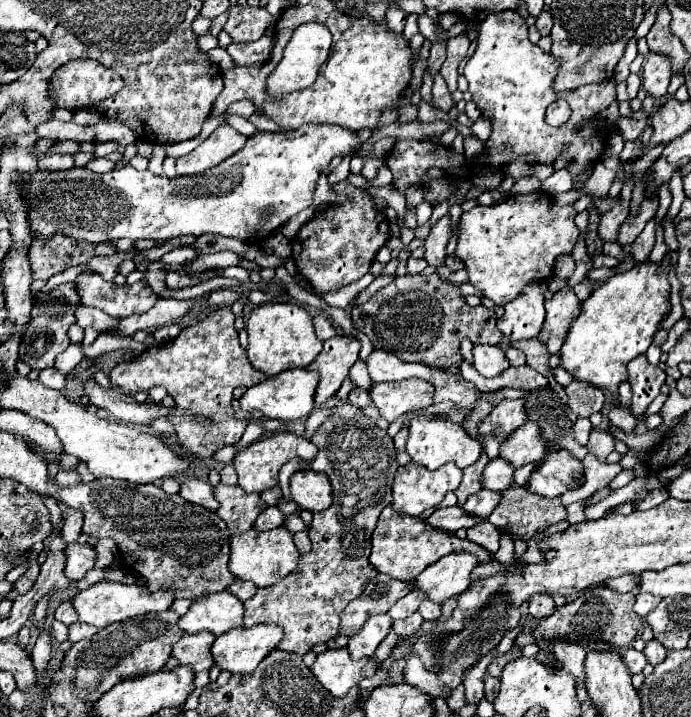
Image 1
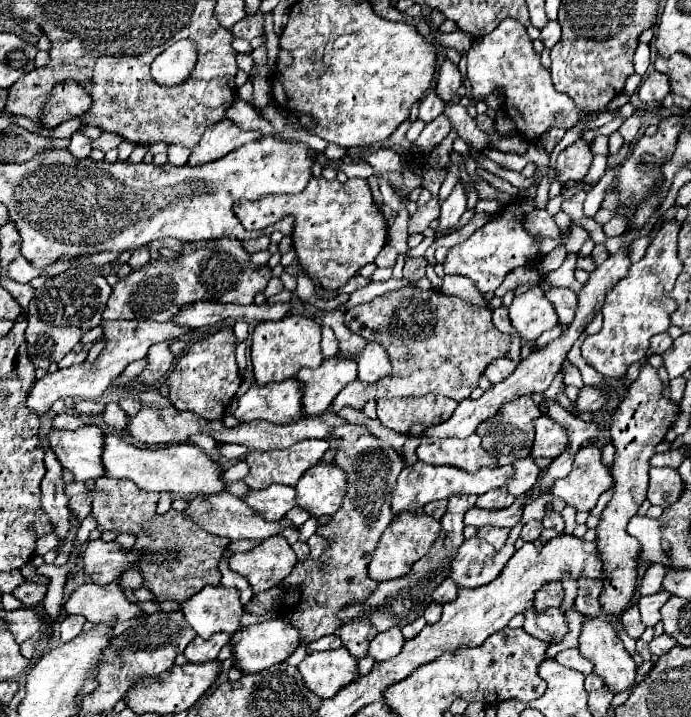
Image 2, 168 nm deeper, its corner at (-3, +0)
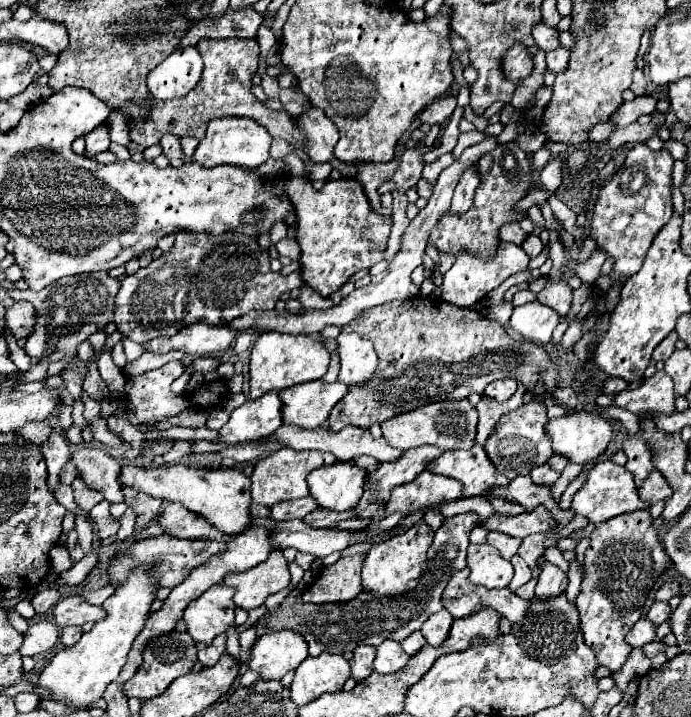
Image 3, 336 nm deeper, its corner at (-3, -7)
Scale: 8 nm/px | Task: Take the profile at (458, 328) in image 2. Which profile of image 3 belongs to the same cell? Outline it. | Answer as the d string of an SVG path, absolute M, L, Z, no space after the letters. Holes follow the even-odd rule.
M415 297L377 305L375 309L363 311L341 331L359 333L375 345L379 375L383 379L377 379L375 373L365 385L349 387L347 395L331 409L329 427L333 431L347 425L369 429L373 423L383 423L427 403L461 401L471 393L481 395L487 383L505 377L519 379L529 389L537 381L537 373L545 371L543 383L547 385L547 391L553 391L559 383L557 367L549 361L541 345L513 341L497 321L475 309L459 309L457 305L435 297Z

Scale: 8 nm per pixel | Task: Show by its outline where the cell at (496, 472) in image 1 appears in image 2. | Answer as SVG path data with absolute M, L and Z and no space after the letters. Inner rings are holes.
M525 458L523 462L515 462L515 482L511 482L511 486L507 486L507 490L515 496L523 494L523 492L529 492L535 482L539 480L539 474L541 474L541 468L535 464L533 458Z

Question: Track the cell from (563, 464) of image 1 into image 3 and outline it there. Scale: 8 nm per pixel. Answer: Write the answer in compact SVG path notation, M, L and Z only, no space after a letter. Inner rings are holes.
M599 461L595 467L589 469L587 479L583 483L583 487L573 495L573 505L571 509L577 515L587 517L591 523L601 523L607 521L615 515L627 513L627 511L637 511L637 509L649 509L649 503L643 503L637 495L637 487L633 483L633 475L621 467L615 465L613 461Z

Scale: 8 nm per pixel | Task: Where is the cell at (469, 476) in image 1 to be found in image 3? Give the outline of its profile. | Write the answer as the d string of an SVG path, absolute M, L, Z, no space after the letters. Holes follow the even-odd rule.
M469 511L461 515L447 517L443 525L435 531L433 545L429 547L427 553L427 571L419 579L419 585L407 593L395 595L395 597L379 597L371 593L361 593L359 597L345 601L345 603L327 603L321 607L303 603L301 591L293 589L277 613L267 619L267 631L281 631L281 629L291 629L299 631L305 641L309 643L309 655L315 653L333 653L341 655L345 651L353 651L355 645L381 645L387 639L393 641L403 641L407 639L413 631L419 631L421 625L437 613L441 605L441 593L451 577L451 573L465 569L465 553L469 545L469 531L477 527L479 515Z

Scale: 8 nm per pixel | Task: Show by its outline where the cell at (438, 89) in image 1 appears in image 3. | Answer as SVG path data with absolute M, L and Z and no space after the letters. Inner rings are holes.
M515 141L503 143L499 145L499 149L495 149L495 153L487 153L487 157L481 157L477 161L479 165L479 173L481 173L481 185L477 187L475 193L475 203L473 207L459 215L453 213L445 213L439 221L439 225L431 231L429 243L433 243L439 251L445 253L459 253L463 249L479 255L479 257L493 257L497 245L499 245L499 227L503 223L509 221L519 221L523 217L523 213L513 211L513 205L523 197L523 193L527 193L527 187L531 183L531 163L527 159L527 155L519 149L519 145L515 145ZM511 153L517 161L517 175L513 177L505 167L503 167L503 157Z

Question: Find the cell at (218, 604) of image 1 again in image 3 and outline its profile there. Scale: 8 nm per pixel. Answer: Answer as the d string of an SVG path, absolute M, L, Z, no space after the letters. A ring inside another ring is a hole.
M215 585L211 589L207 589L207 593L203 593L203 597L197 597L195 601L191 601L191 605L187 605L187 609L183 611L183 619L187 623L187 633L193 637L193 641L211 645L211 641L219 633L225 633L235 623L233 595L235 595L235 591L231 587Z

